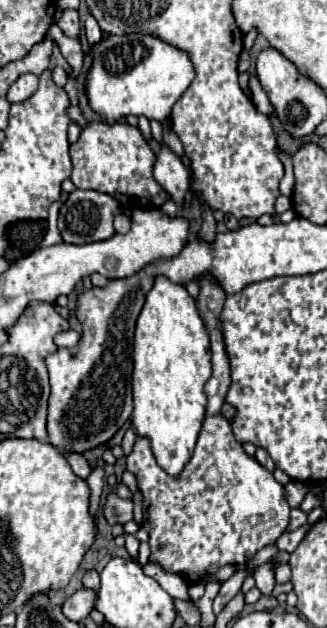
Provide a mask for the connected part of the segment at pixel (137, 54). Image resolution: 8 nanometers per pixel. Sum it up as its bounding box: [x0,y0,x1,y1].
[85,34,195,124]

